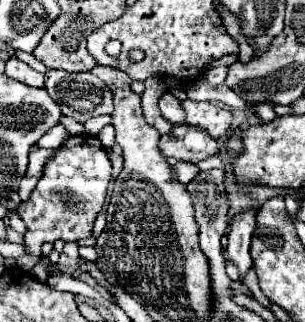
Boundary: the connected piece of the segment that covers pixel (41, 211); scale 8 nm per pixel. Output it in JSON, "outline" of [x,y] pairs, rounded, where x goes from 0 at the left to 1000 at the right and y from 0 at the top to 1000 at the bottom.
{"outline":[[[302,435],[302,453],[282,441],[249,453],[203,447],[184,478],[151,503],[144,540],[98,602],[98,621],[85,634],[66,634],[52,652],[92,708],[79,727],[92,795],[59,801],[52,820],[72,839],[98,845],[111,832],[105,814],[125,814],[125,776],[144,752],[184,752],[190,739],[203,739],[210,752],[256,752],[302,733],[308,683],[341,640],[361,547],[367,509],[328,441]]]}

